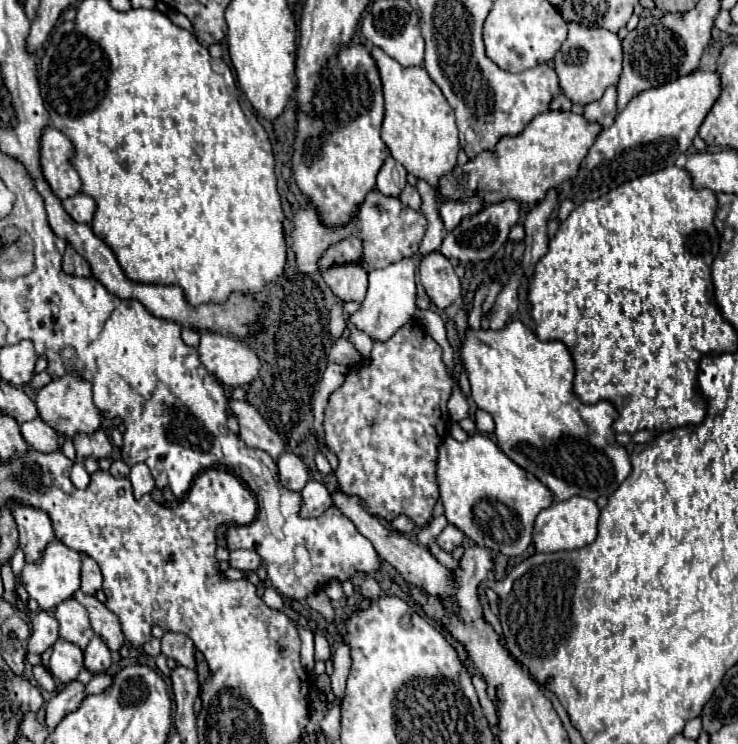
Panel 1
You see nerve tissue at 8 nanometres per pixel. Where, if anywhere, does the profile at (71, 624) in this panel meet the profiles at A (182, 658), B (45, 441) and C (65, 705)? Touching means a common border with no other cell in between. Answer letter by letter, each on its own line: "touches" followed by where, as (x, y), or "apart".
A: apart
B: apart
C: apart

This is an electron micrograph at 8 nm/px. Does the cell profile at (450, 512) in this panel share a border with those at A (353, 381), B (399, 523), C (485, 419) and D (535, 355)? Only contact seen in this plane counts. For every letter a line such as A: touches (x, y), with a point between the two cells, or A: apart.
A: touches (436, 466)
B: apart
C: touches (483, 433)
D: touches (523, 468)

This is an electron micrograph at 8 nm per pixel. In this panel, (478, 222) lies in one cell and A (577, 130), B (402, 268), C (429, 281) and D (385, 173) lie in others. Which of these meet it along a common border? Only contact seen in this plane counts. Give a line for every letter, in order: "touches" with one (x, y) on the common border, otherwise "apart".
A: touches (505, 199)
B: apart
C: touches (445, 255)
D: apart

